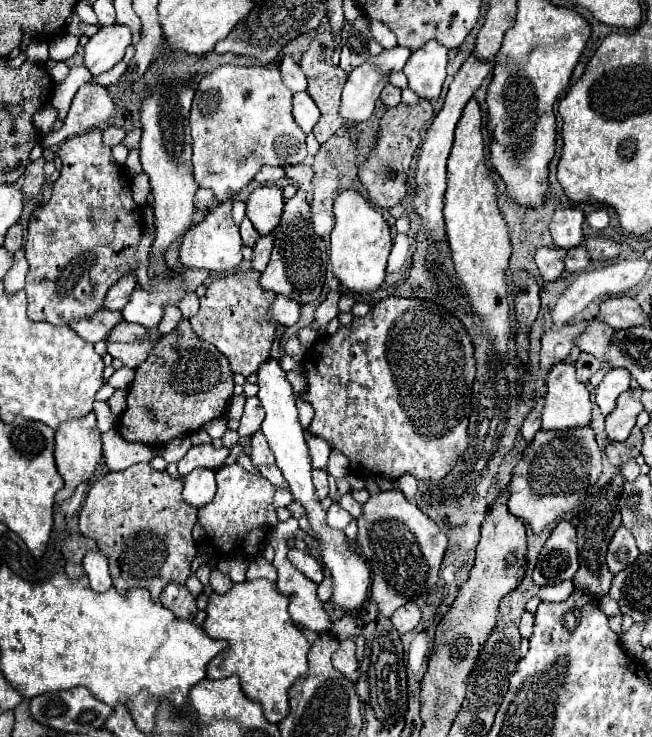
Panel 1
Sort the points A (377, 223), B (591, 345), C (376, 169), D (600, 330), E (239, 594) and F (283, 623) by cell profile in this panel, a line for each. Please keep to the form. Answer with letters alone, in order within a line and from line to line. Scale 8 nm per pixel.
A
B D
C
E F

